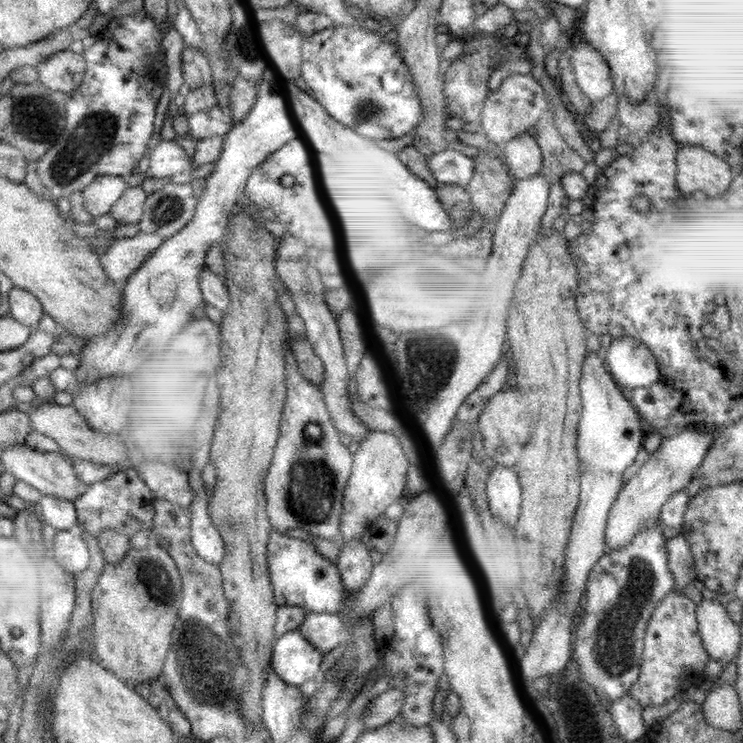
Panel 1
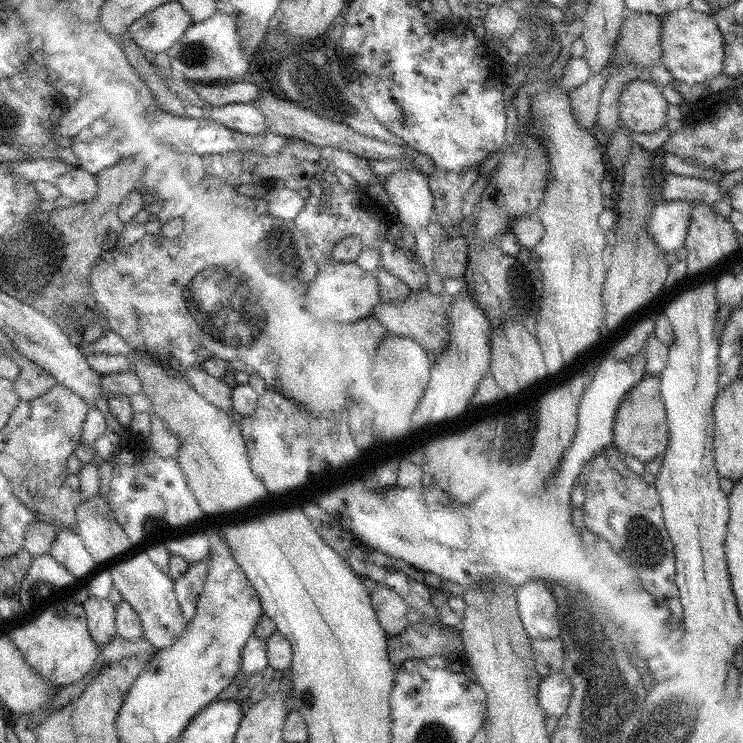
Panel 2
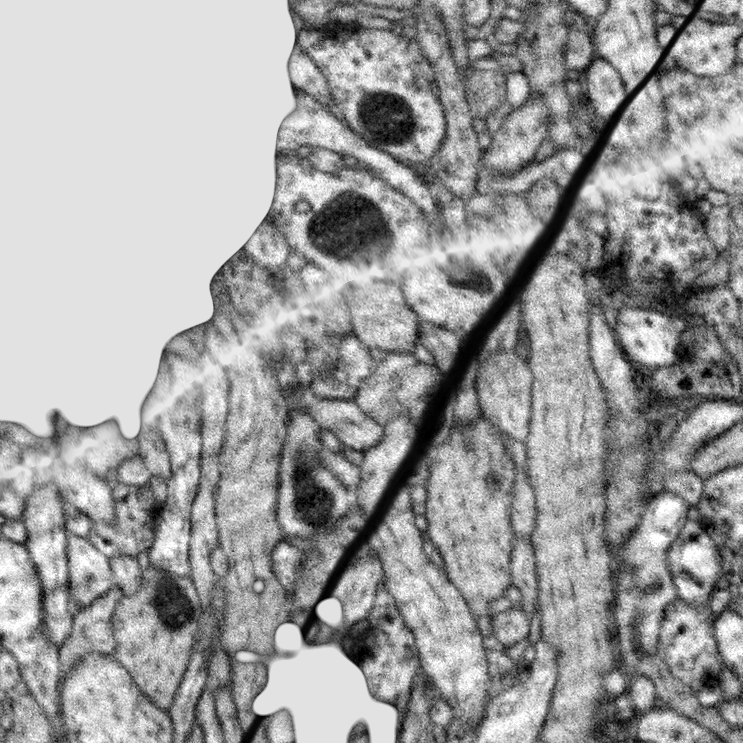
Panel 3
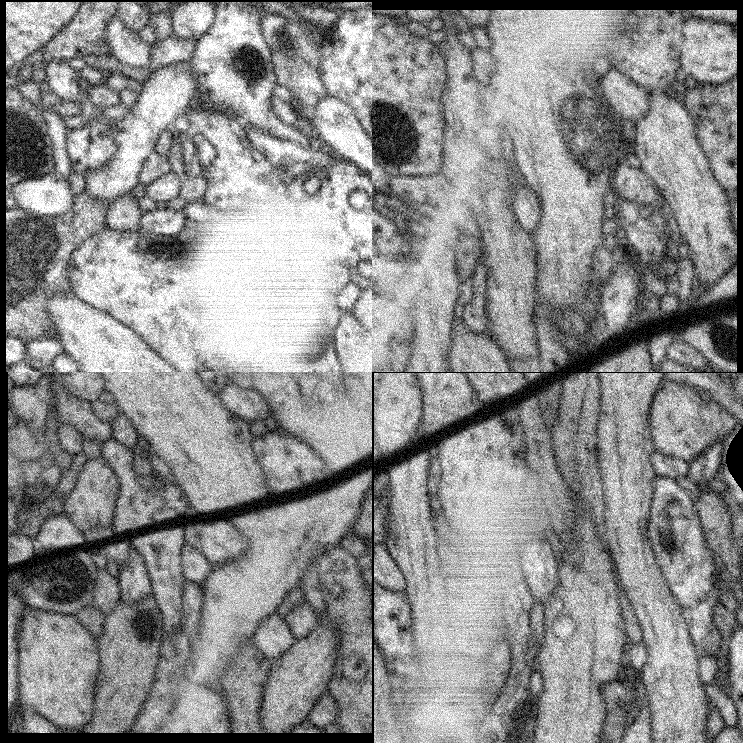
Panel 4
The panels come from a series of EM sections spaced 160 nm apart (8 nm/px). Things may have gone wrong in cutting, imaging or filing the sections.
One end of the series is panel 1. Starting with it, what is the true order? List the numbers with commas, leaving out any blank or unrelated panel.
1, 3, 4, 2

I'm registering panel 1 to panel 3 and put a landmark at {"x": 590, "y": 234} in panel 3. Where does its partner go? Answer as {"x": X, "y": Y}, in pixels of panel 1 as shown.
{"x": 587, "y": 256}

